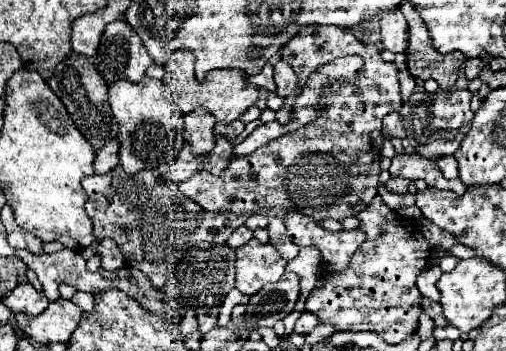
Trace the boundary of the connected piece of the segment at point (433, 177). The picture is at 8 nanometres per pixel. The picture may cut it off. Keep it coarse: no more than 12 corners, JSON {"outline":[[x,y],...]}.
{"outline":[[413,153],[393,157],[391,175],[425,179],[431,187],[465,193],[465,183],[445,179],[427,159]]}

